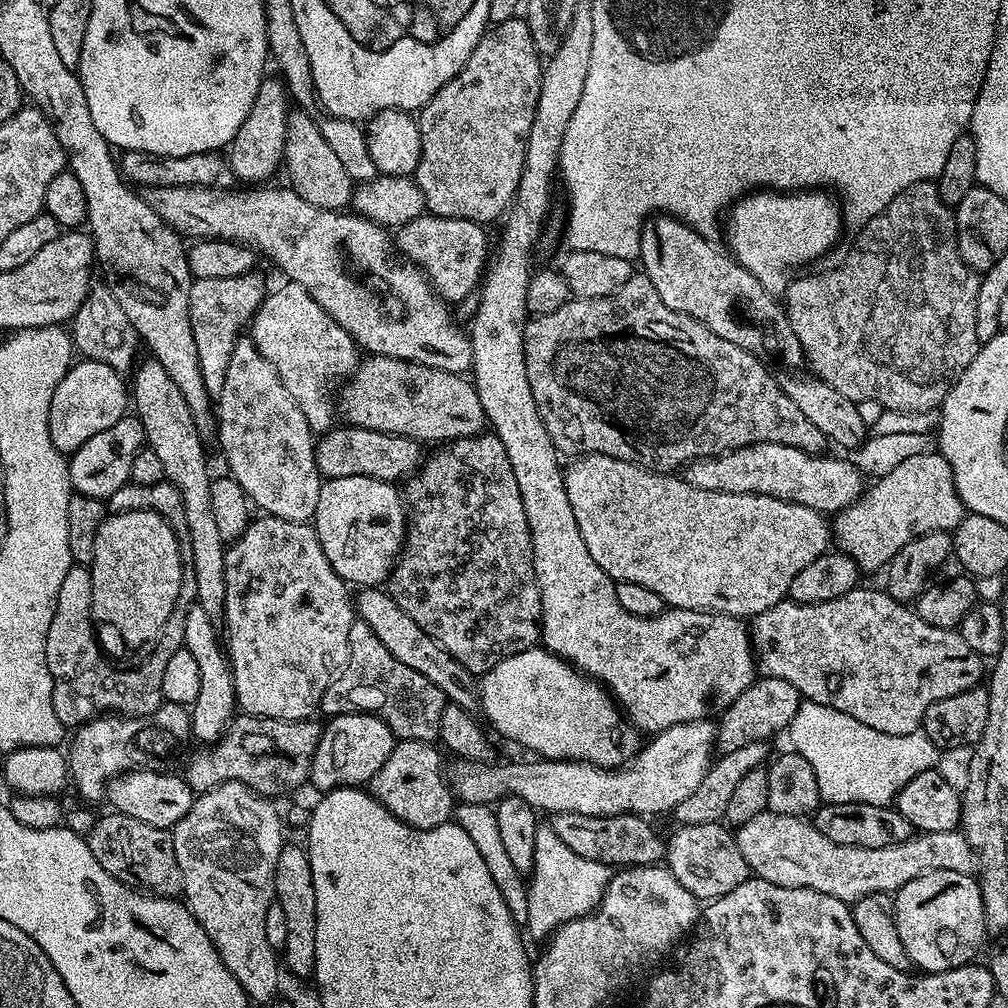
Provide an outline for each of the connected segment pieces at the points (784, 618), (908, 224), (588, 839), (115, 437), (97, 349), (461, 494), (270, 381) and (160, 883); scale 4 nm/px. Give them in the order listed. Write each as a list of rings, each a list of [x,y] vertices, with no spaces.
[[[858,586],[854,590],[842,594],[842,598],[834,598],[830,602],[796,604],[793,600],[785,598],[780,603],[770,606],[770,610],[754,617],[754,623],[750,628],[751,635],[754,637],[754,655],[761,673],[790,682],[790,686],[799,690],[805,701],[830,706],[834,710],[842,710],[842,714],[850,714],[854,718],[858,718],[858,722],[866,722],[866,726],[870,726],[870,730],[882,730],[882,734],[905,736],[921,727],[926,710],[934,702],[977,687],[985,679],[986,664],[979,654],[970,650],[970,646],[966,646],[966,642],[962,642],[959,631],[930,626],[930,622],[922,622],[922,618],[918,618],[915,610],[907,603],[895,600],[887,590],[875,592],[872,588],[864,587]]]
[[[919,180],[906,190],[902,190],[870,222],[855,233],[856,241],[852,249],[844,256],[844,261],[829,272],[816,272],[813,276],[797,275],[789,283],[787,292],[782,296],[782,308],[790,322],[790,330],[794,330],[794,338],[798,338],[800,348],[804,351],[807,367],[814,373],[817,380],[824,380],[838,394],[846,394],[846,398],[855,404],[865,401],[875,401],[890,411],[922,412],[939,408],[944,403],[946,394],[956,385],[956,380],[974,362],[976,353],[980,351],[982,342],[978,338],[978,330],[974,327],[974,314],[978,310],[978,290],[980,276],[962,258],[956,241],[956,218],[953,209],[942,202],[935,183],[930,180]]]
[[[553,812],[550,816],[550,827],[574,854],[582,858],[590,858],[590,862],[598,862],[605,866],[620,864],[621,869],[633,866],[656,866],[665,859],[666,840],[651,828],[649,821],[634,812],[617,816],[591,816],[590,814],[570,814],[569,812]]]
[[[125,414],[114,426],[94,434],[90,442],[82,442],[78,451],[71,453],[68,461],[73,489],[79,495],[93,496],[104,500],[115,494],[123,484],[129,483],[134,466],[134,458],[145,447],[144,427],[142,422],[132,414]]]
[[[93,287],[80,309],[72,315],[70,321],[72,343],[81,357],[106,362],[106,366],[110,366],[116,372],[128,374],[137,363],[136,351],[141,351],[142,341],[137,336],[130,318],[126,318],[126,310],[122,310],[118,298],[114,298],[111,287],[103,287]]]
[[[494,434],[467,436],[437,448],[440,449],[429,460],[427,457],[420,467],[407,477],[403,485],[405,488],[402,488],[402,496],[406,501],[408,534],[404,538],[400,559],[397,560],[392,568],[392,575],[386,581],[386,588],[394,598],[394,602],[398,602],[398,606],[402,606],[402,610],[406,610],[406,614],[410,614],[410,618],[414,618],[414,622],[418,622],[418,626],[422,626],[422,630],[430,634],[430,638],[434,638],[450,655],[458,658],[458,662],[462,662],[462,666],[466,666],[468,672],[479,678],[494,666],[498,666],[502,658],[510,658],[510,654],[518,654],[527,648],[537,647],[540,640],[540,587],[536,581],[536,572],[532,568],[532,535],[526,522],[526,510],[522,506],[522,494],[518,494],[518,482],[514,478],[510,458],[506,458],[506,446],[502,446],[497,436]]]
[[[241,338],[230,354],[230,366],[226,366],[226,382],[222,382],[220,391],[214,400],[214,420],[218,427],[214,436],[220,439],[220,448],[224,451],[224,460],[228,463],[227,471],[236,479],[238,486],[248,496],[261,513],[277,516],[290,522],[308,522],[318,510],[318,494],[322,477],[316,465],[316,444],[311,426],[306,422],[306,414],[298,402],[282,386],[278,370],[256,349],[251,339]]]
[[[115,810],[109,816],[97,815],[94,830],[87,836],[90,854],[114,879],[121,880],[129,888],[143,890],[154,896],[176,898],[184,891],[182,870],[178,870],[178,857],[174,855],[174,838],[167,828],[150,826],[150,822],[138,822]]]

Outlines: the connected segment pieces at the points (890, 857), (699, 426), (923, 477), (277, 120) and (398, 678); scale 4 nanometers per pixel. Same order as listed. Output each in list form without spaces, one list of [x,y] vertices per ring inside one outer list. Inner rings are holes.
[[[765,810],[750,818],[750,822],[739,825],[734,835],[742,858],[746,858],[749,869],[759,879],[778,886],[818,890],[849,902],[866,894],[894,894],[906,882],[914,882],[914,878],[934,870],[971,873],[974,868],[974,849],[960,830],[922,832],[877,848],[838,846],[838,842],[830,842],[807,819]]]
[[[643,274],[632,275],[622,287],[609,296],[593,300],[572,298],[568,303],[558,306],[558,310],[533,315],[524,326],[524,358],[526,378],[530,380],[530,394],[534,394],[538,414],[554,442],[556,451],[568,458],[602,454],[631,464],[639,464],[654,472],[672,474],[681,466],[691,465],[694,460],[720,456],[724,452],[744,448],[747,444],[781,444],[813,454],[825,451],[826,441],[822,430],[818,430],[818,426],[814,426],[814,422],[810,422],[810,418],[802,414],[802,410],[798,410],[798,406],[794,406],[790,398],[786,398],[782,386],[778,386],[776,376],[768,373],[766,365],[760,364],[761,357],[757,353],[747,352],[742,346],[734,346],[734,342],[726,342],[726,338],[718,338],[714,330],[702,326],[702,322],[670,310],[670,306],[666,306],[666,302],[658,298],[654,282],[650,282],[650,278]]]
[[[939,450],[909,458],[908,461],[900,463],[896,469],[890,470],[890,474],[879,477],[873,484],[876,485],[865,496],[845,503],[844,507],[835,513],[830,524],[835,547],[850,558],[854,558],[861,573],[876,572],[879,568],[880,571],[887,569],[894,554],[898,554],[898,550],[902,550],[906,542],[931,532],[952,532],[966,515],[962,498],[958,498],[958,490],[954,486],[954,474],[950,470],[950,464]]]
[[[269,75],[258,86],[258,98],[254,98],[254,106],[250,106],[246,122],[238,126],[238,134],[234,134],[232,143],[226,149],[227,167],[238,179],[260,180],[263,176],[272,176],[276,171],[278,173],[281,171],[288,133],[286,113],[289,108],[290,97],[287,85],[279,75]]]
[[[356,618],[350,626],[348,665],[326,690],[319,711],[325,712],[328,718],[340,716],[343,712],[367,712],[386,722],[397,740],[432,742],[440,735],[445,703],[442,690],[438,690],[430,678],[422,678],[418,670],[410,670],[410,666],[398,662],[398,658],[378,642],[378,634],[374,634],[364,620]]]

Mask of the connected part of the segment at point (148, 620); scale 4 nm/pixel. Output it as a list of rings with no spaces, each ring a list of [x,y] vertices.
[[[151,508],[146,510],[134,510],[133,512],[112,512],[102,522],[102,526],[98,526],[98,534],[94,538],[94,558],[90,565],[92,573],[92,614],[97,621],[100,620],[104,624],[109,624],[122,639],[128,644],[148,644],[159,640],[160,635],[164,632],[166,622],[170,618],[170,614],[176,605],[178,598],[178,590],[182,586],[182,574],[184,573],[184,564],[182,559],[182,549],[180,546],[180,539],[176,536],[176,532],[170,527],[159,514],[153,512]]]

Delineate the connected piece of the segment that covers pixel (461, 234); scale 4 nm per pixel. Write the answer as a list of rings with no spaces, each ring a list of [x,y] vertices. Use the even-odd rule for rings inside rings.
[[[425,214],[414,218],[414,222],[402,225],[395,233],[394,244],[403,259],[415,264],[427,276],[429,284],[440,293],[441,298],[449,305],[456,306],[459,300],[464,300],[472,291],[472,295],[477,291],[478,283],[485,273],[490,247],[488,248],[488,236],[484,232],[487,231],[481,225],[469,220]]]

